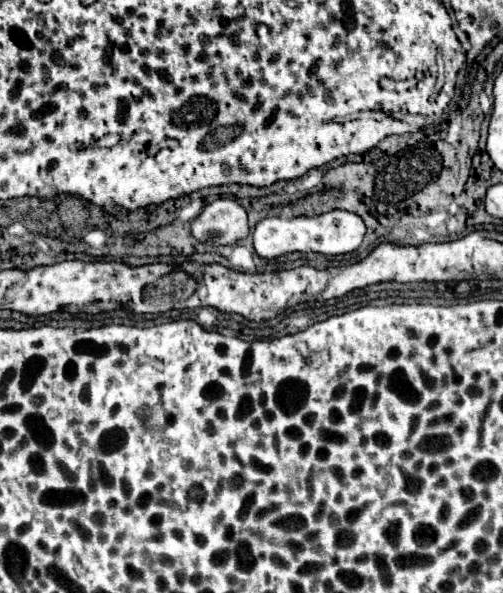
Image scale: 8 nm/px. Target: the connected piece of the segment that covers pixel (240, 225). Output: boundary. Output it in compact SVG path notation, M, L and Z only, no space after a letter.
M232 198L214 200L192 220L192 236L214 246L230 246L248 234L246 210Z

